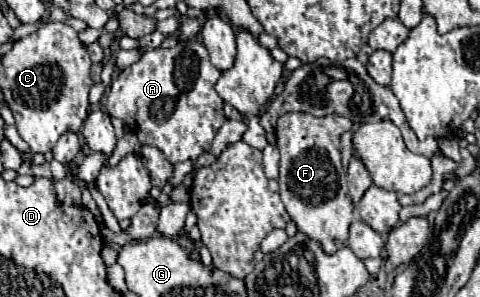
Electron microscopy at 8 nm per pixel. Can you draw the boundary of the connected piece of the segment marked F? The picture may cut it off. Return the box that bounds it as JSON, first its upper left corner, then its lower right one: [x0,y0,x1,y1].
[276,112,356,254]

